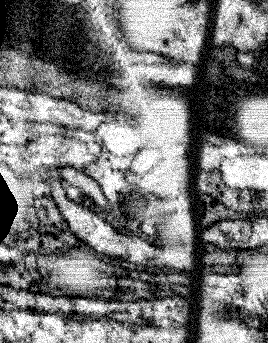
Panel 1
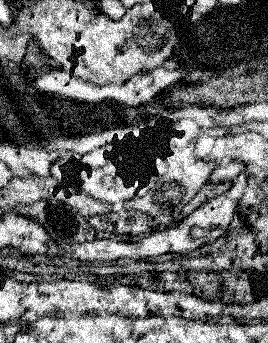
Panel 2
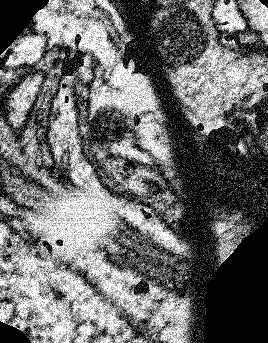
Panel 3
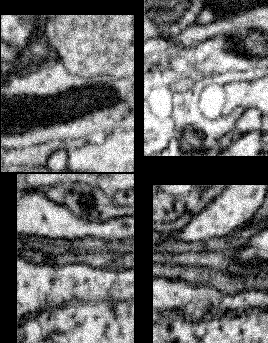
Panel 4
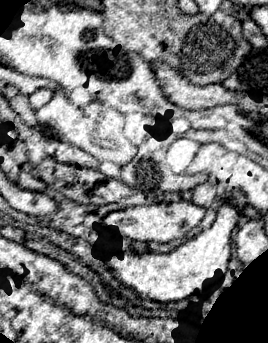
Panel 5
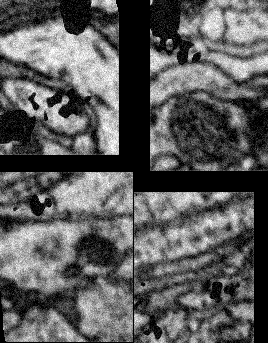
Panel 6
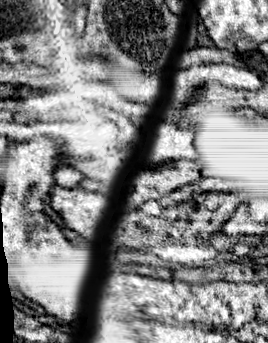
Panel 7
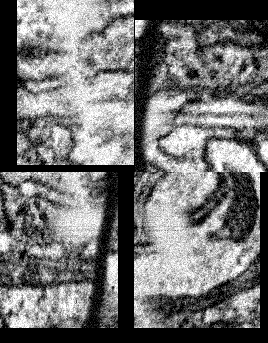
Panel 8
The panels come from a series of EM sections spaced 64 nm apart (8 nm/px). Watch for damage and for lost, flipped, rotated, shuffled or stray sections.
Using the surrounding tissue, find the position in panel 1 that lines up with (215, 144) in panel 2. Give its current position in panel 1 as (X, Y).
(85, 146)

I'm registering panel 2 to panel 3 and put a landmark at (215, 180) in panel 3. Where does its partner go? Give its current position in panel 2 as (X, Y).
(30, 122)

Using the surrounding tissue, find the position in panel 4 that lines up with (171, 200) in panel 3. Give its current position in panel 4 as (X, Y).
(122, 200)

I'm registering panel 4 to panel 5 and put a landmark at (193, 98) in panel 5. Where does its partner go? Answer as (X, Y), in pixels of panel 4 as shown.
(189, 46)

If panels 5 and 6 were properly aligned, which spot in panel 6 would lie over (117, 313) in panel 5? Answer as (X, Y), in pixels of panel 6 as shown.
(35, 1)

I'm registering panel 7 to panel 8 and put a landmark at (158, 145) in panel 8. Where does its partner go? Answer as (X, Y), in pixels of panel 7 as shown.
(112, 123)

